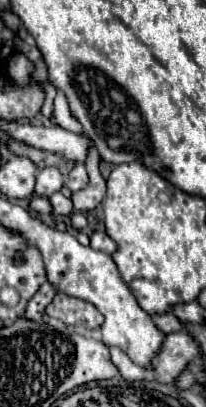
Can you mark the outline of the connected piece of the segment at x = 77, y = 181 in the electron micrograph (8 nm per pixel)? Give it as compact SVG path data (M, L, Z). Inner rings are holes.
M77 164L77 166L69 172L69 176L65 178L65 182L67 182L67 186L69 186L69 190L71 190L71 192L77 192L77 190L85 188L85 186L87 186L87 182L89 182L85 166L83 166L83 164Z

